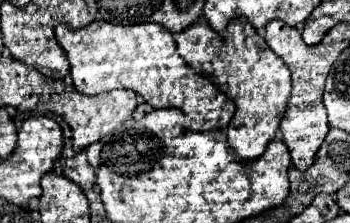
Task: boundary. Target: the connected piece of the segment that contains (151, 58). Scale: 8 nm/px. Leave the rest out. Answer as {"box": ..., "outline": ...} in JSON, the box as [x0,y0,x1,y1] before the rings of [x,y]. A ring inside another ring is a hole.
{"box":[54,20,235,132],"outline":[[[94,20],[92,24],[88,24],[82,30],[70,30],[62,24],[62,26],[56,26],[54,32],[56,32],[56,38],[58,38],[62,50],[68,56],[70,76],[74,80],[74,88],[80,94],[94,96],[94,94],[102,94],[102,92],[108,92],[108,90],[114,90],[114,88],[134,90],[152,108],[178,108],[178,110],[182,110],[188,118],[188,120],[184,120],[184,128],[192,130],[192,132],[208,132],[208,130],[216,130],[216,128],[226,128],[235,114],[235,106],[232,100],[226,98],[222,92],[218,92],[212,82],[208,84],[208,78],[194,72],[182,60],[182,56],[176,50],[174,36],[164,26],[156,26],[156,24],[118,26],[118,24],[104,22],[104,20],[102,22]]]}

